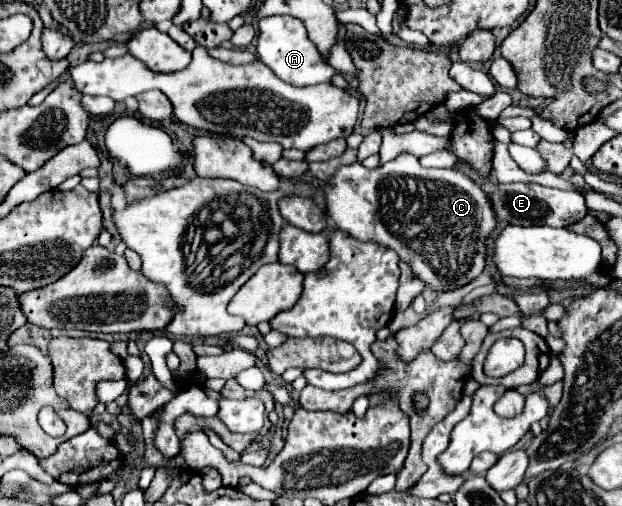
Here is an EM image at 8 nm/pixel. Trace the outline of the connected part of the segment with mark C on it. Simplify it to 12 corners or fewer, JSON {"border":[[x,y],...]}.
{"border":[[340,167],[338,229],[436,293],[484,271],[498,221],[462,171]]}

